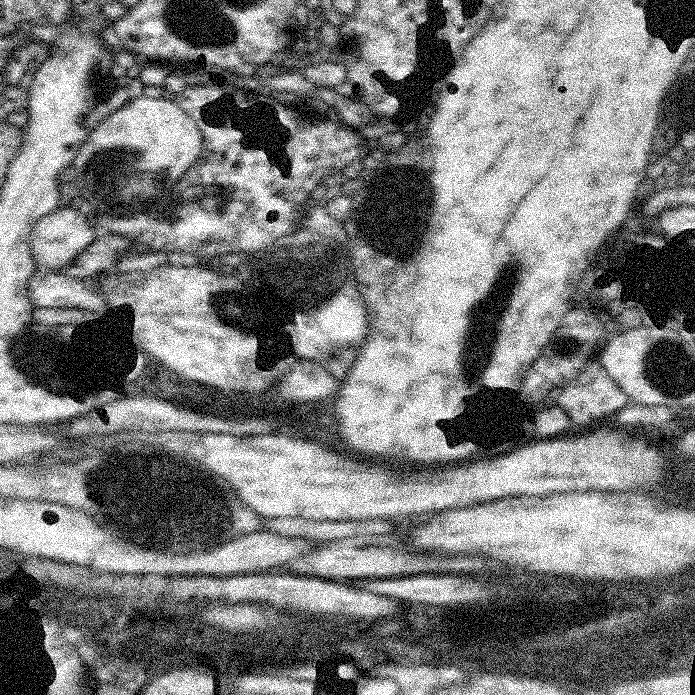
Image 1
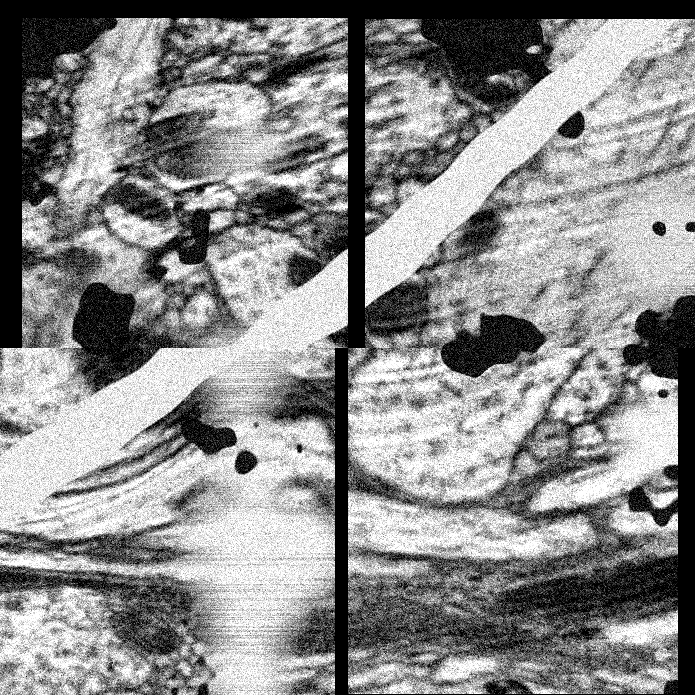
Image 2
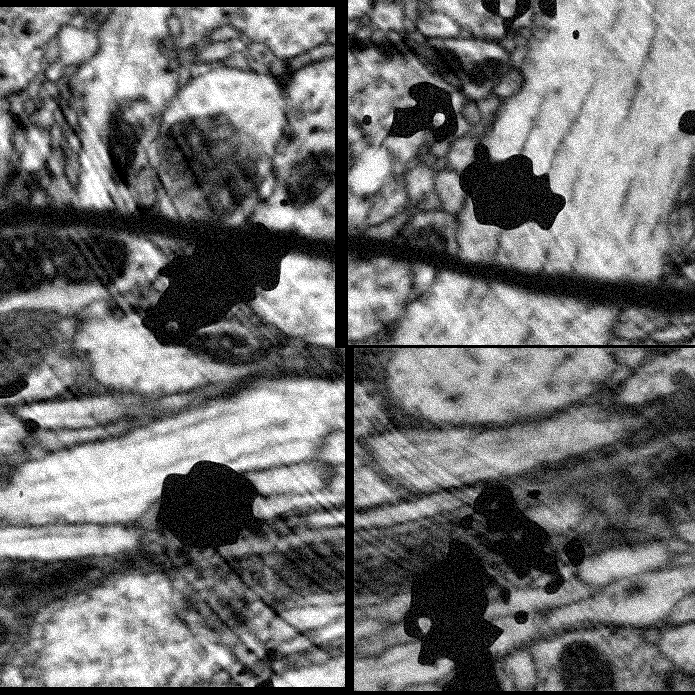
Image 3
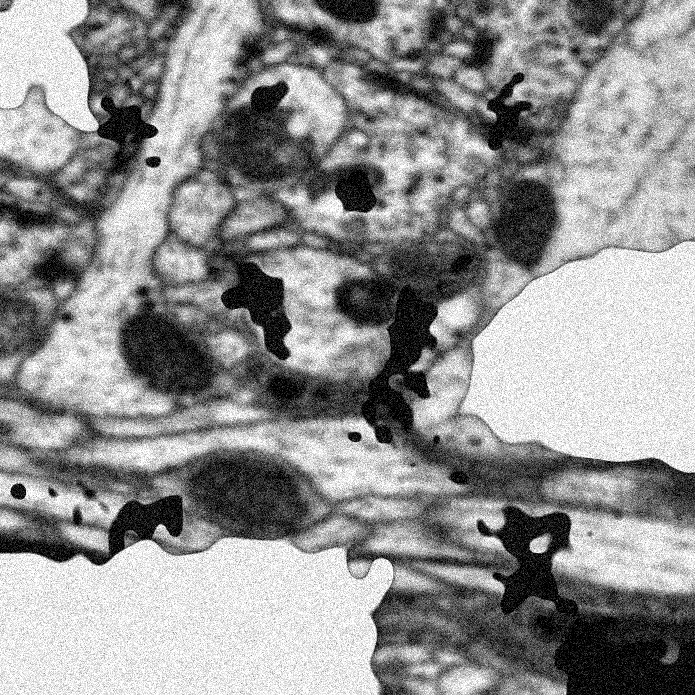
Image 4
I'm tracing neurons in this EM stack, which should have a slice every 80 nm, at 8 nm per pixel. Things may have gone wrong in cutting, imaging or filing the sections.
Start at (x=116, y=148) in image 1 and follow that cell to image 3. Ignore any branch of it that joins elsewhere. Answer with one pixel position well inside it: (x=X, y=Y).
(x=211, y=150)

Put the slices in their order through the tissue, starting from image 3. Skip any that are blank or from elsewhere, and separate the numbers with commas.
3, 2, 4, 1

